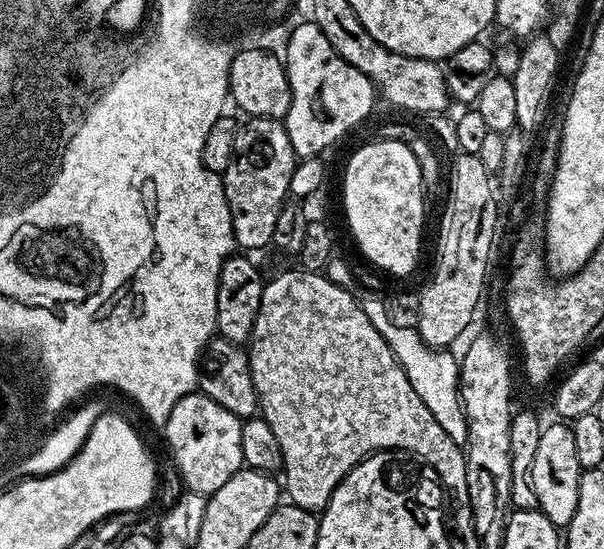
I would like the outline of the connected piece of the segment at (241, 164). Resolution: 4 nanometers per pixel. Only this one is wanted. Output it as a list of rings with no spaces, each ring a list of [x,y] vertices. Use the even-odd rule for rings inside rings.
[[[249,117],[247,121],[237,129],[232,159],[222,177],[234,240],[241,251],[252,252],[248,250],[260,250],[272,241],[274,224],[278,224],[278,212],[289,197],[290,176],[298,159],[281,119]]]

